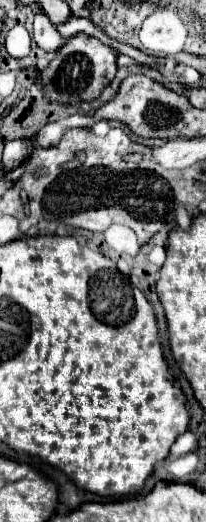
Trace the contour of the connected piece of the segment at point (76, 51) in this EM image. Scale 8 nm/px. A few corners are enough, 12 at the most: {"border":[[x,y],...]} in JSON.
{"border":[[77,34],[35,84],[51,104],[91,102],[113,80],[117,52]]}

